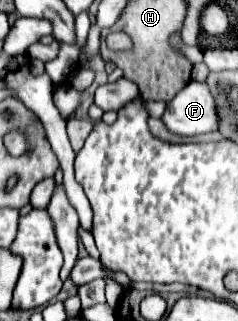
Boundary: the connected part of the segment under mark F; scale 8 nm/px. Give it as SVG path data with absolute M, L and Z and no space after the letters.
M190 81L166 107L162 117L166 127L178 135L200 135L220 129L214 95L200 81Z

